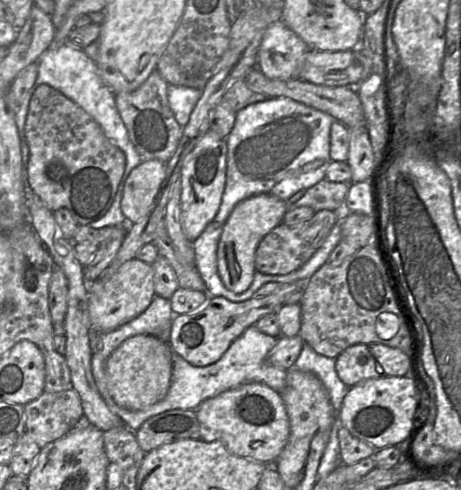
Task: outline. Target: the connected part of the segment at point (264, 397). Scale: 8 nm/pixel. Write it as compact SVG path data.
M247 383L203 401L195 410L200 439L220 442L232 454L264 464L273 464L285 447L290 424L280 393L263 383Z

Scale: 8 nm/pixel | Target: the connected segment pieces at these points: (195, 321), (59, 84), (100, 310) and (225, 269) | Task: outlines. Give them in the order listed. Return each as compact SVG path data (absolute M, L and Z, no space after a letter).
M299 280L295 283L282 284L269 295L252 297L243 302L233 302L222 296L209 297L205 306L198 311L173 317L169 345L174 354L181 356L193 366L205 367L213 364L247 328L255 325L263 316L276 312L285 304L287 296L304 289L306 282L307 280Z
M65 43L51 45L42 53L37 63L38 73L35 83L23 97L15 114L21 143L22 174L25 187L28 186L29 145L25 136L25 123L28 107L36 87L40 84L48 84L59 90L90 114L102 128L110 142L120 148L126 156L125 170L112 205L103 217L89 225L95 229L103 227L130 227L130 225L126 224L128 221L121 210L121 201L127 177L130 172L142 162L142 160L129 138L127 128L117 109L115 93L103 82L98 72L96 62L89 58L83 50L74 49Z
M133 258L125 262L113 274L102 275L93 282L87 283L90 330L107 332L143 313L156 296L154 287L154 270L151 264Z
M271 194L255 195L235 206L224 224L217 250L218 273L227 289L240 294L249 288L256 272L257 247L264 236L283 221L287 210L287 201Z

